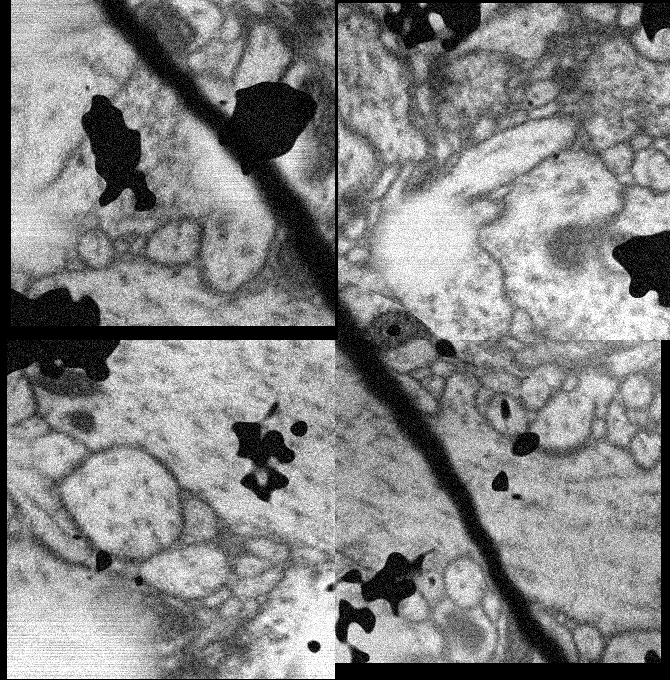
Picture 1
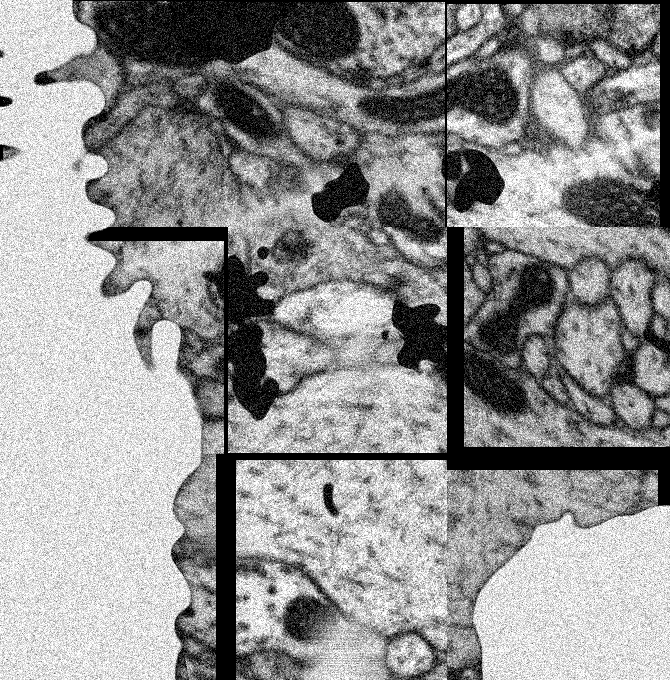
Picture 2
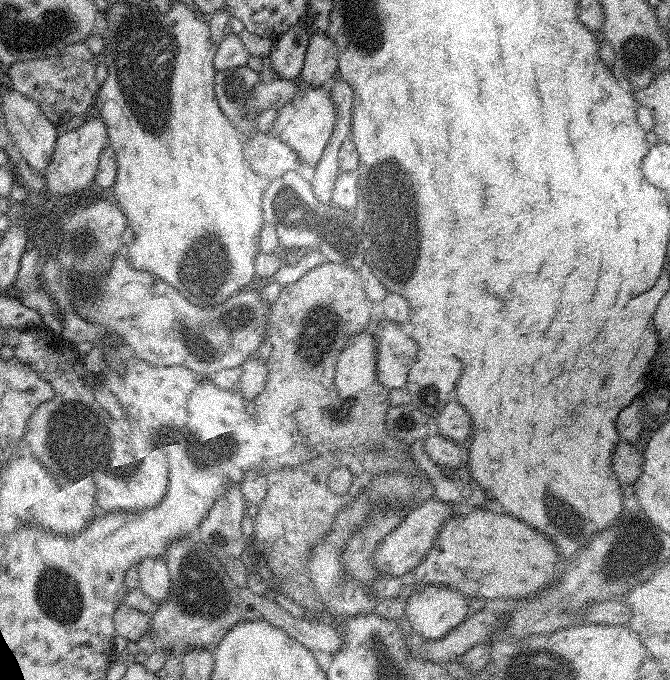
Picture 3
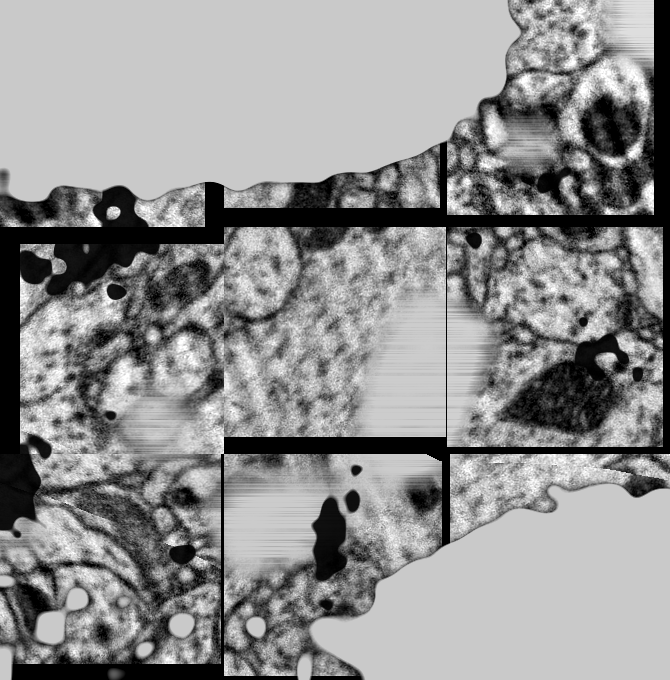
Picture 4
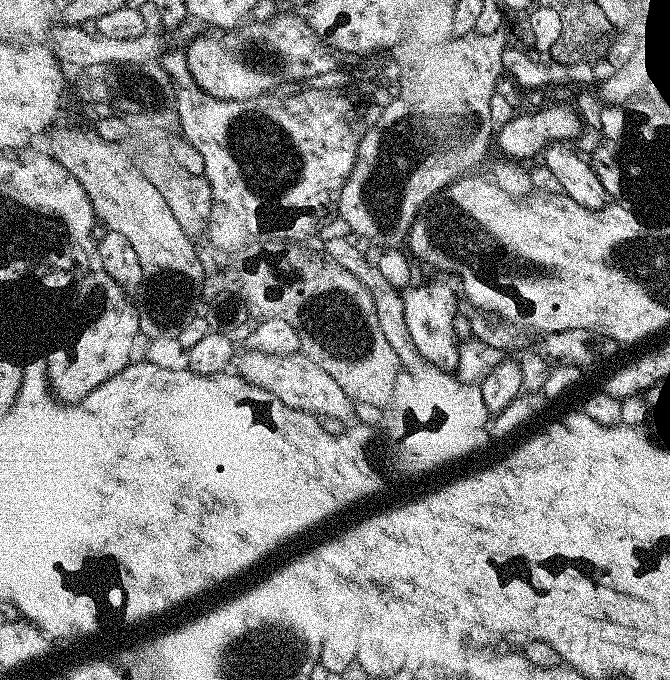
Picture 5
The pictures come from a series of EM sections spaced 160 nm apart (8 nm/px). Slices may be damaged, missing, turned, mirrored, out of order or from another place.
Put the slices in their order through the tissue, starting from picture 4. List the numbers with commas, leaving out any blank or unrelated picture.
4, 1, 5, 3, 2

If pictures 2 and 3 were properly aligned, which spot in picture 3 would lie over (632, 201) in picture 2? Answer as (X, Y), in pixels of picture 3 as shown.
(136, 97)

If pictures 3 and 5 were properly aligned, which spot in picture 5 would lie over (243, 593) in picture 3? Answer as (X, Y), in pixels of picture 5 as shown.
(108, 102)

